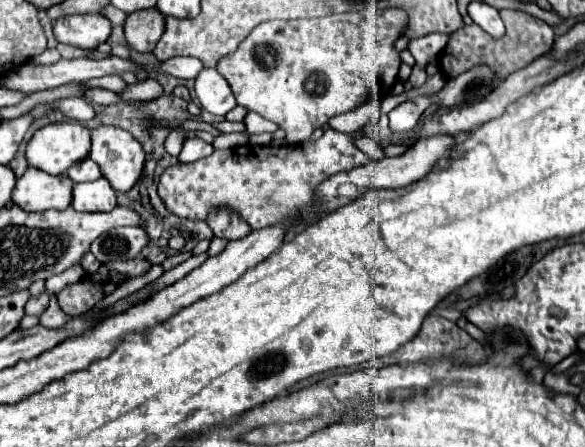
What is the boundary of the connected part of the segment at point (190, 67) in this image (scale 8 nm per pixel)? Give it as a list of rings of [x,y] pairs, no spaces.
[[[175,57],[167,63],[161,63],[161,69],[177,79],[195,79],[203,69],[203,63],[199,63],[195,57]]]

